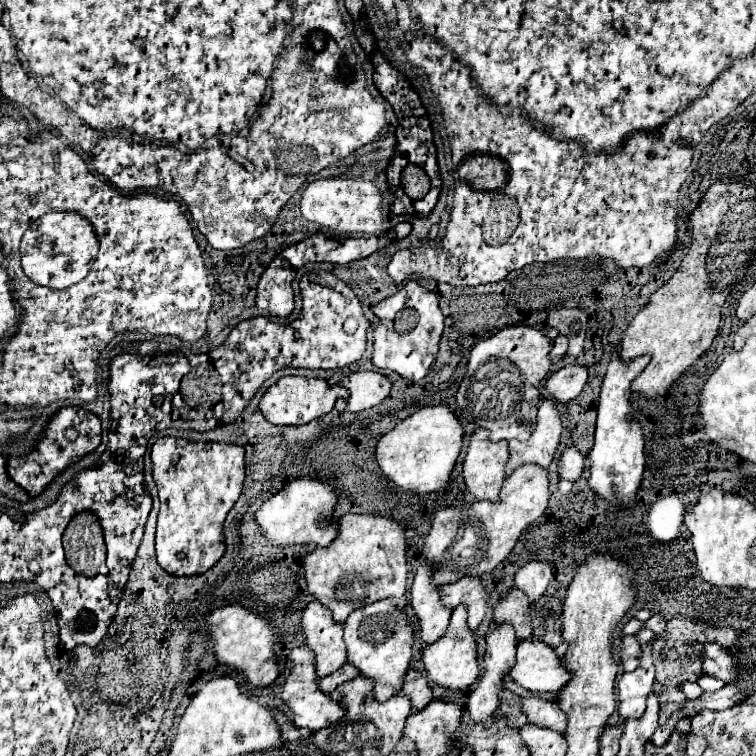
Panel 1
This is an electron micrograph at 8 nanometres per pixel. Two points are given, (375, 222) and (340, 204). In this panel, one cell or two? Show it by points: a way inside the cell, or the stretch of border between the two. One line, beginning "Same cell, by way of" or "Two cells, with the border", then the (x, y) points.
Same cell, by way of (358, 212)

